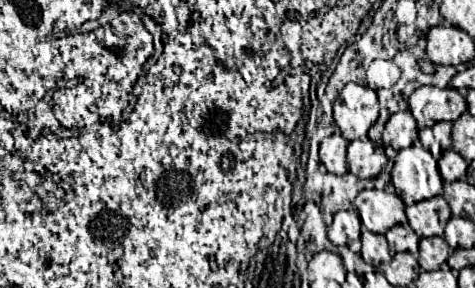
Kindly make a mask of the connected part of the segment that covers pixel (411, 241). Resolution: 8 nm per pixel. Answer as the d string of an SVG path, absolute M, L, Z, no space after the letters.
M394 225L388 233L386 233L386 239L390 243L390 249L392 251L408 251L412 253L414 257L418 257L418 235L410 229L410 225Z

